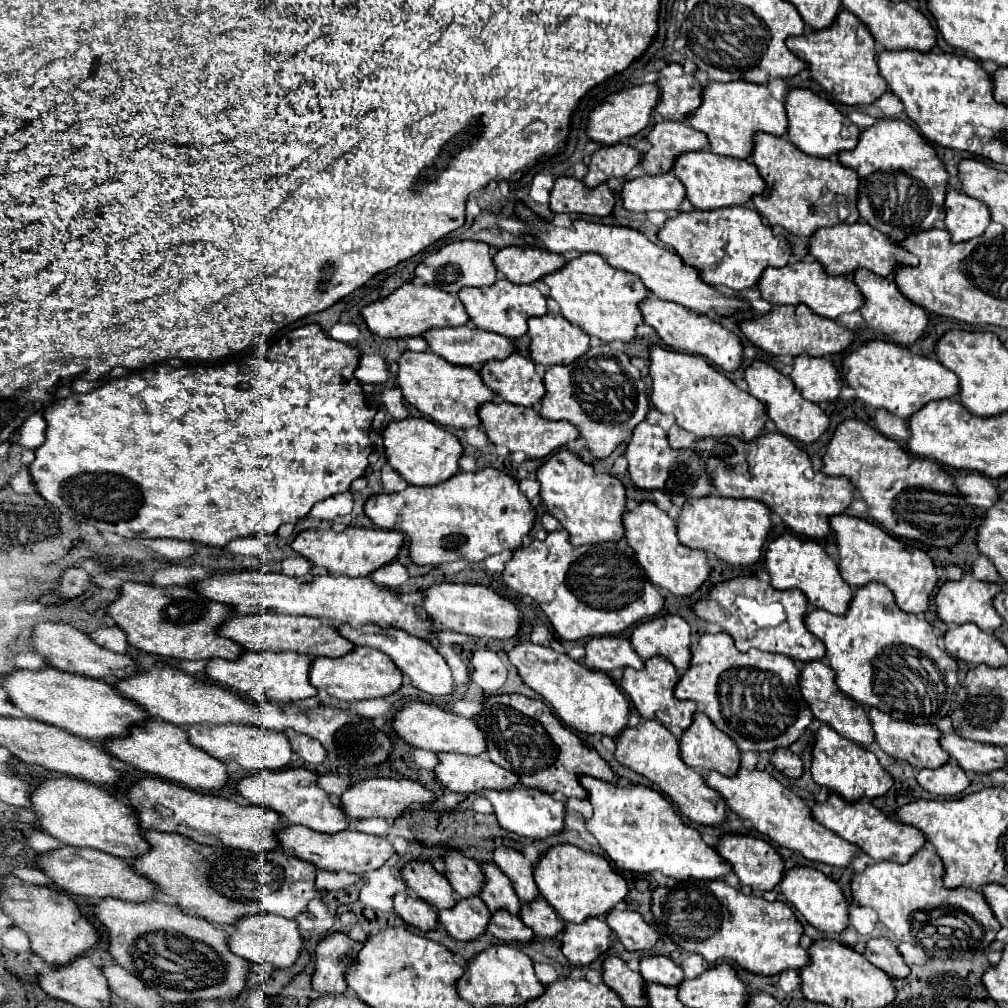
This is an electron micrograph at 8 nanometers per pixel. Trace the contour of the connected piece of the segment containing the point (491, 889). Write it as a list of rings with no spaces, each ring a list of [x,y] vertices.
[[[492,861],[490,863],[480,863],[480,869],[484,873],[480,899],[486,903],[490,913],[506,909],[512,915],[518,915],[520,899],[514,893],[512,885],[510,885],[510,879]]]

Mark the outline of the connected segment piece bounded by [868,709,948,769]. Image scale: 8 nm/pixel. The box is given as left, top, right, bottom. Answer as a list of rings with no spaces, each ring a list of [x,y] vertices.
[[[870,709],[868,717],[872,721],[872,729],[874,729],[874,739],[880,745],[880,749],[888,755],[892,755],[894,759],[902,759],[908,761],[910,765],[922,769],[922,767],[940,767],[948,761],[946,751],[940,747],[938,737],[940,731],[936,729],[936,725],[914,725],[914,723],[906,723],[906,721],[894,721],[890,715],[878,711],[878,709]]]

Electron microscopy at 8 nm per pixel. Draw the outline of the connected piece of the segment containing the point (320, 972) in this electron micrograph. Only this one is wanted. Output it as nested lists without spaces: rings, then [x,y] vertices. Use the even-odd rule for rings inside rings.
[[[328,933],[316,945],[316,967],[312,973],[312,987],[320,995],[344,993],[348,989],[344,981],[346,959],[352,959],[360,951],[360,943],[352,941],[346,933]]]

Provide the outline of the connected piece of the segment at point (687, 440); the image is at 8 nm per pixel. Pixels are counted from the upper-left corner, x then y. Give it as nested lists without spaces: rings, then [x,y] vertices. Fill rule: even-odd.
[[[672,425],[672,427],[670,427],[670,431],[668,431],[668,441],[670,441],[670,447],[672,447],[672,449],[684,449],[684,447],[688,449],[688,447],[692,447],[692,445],[694,445],[696,437],[694,437],[692,433],[684,431],[682,427]]]

